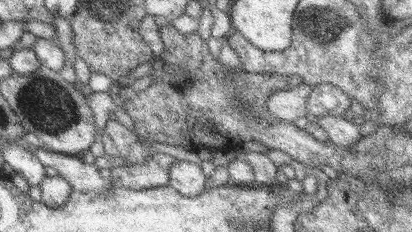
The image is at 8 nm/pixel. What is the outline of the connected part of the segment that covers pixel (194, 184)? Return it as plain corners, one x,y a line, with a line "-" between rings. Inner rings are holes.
176,160
169,172
168,186
179,194
193,198
205,189
205,180
202,168
189,161

